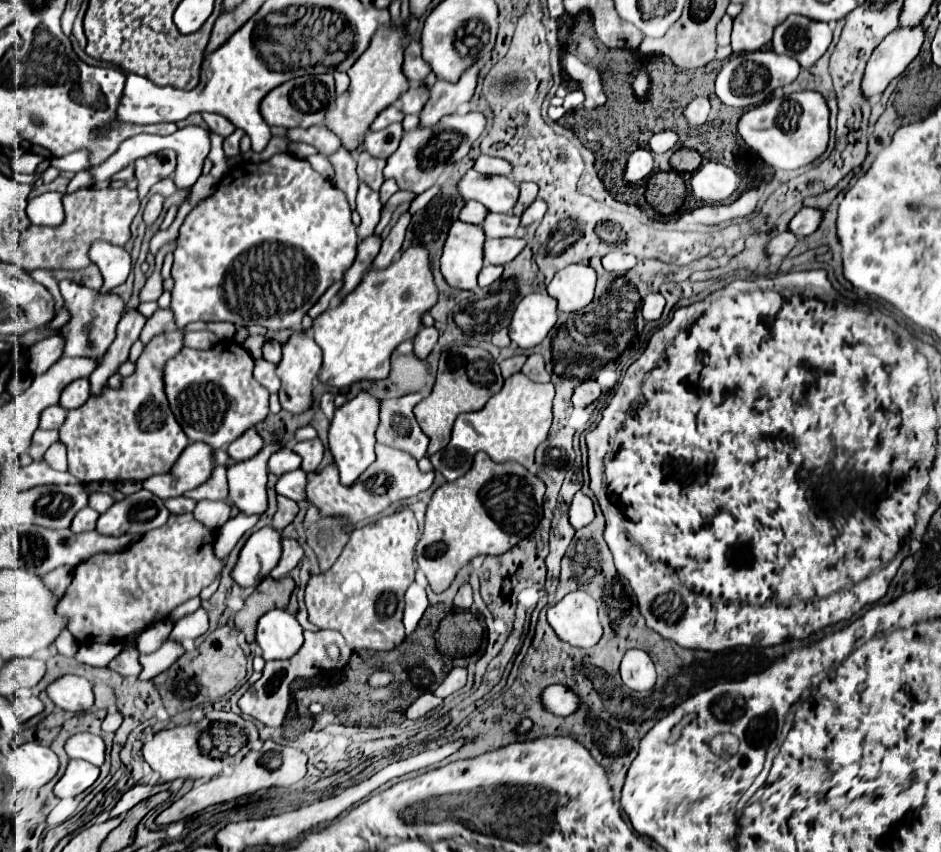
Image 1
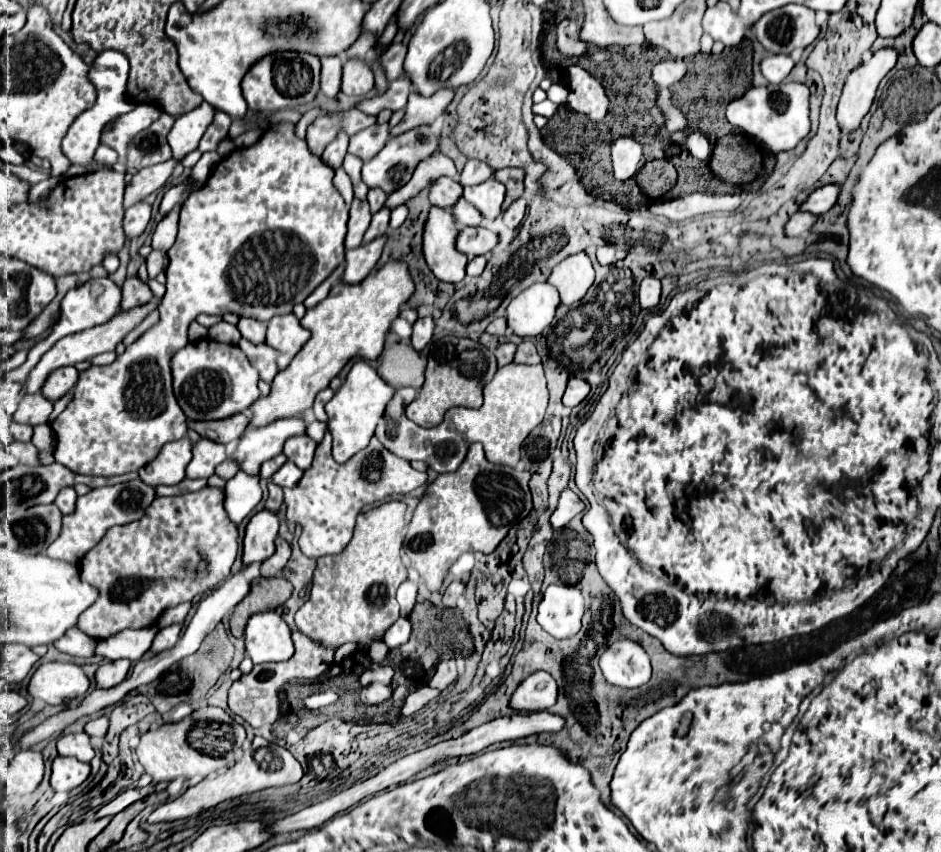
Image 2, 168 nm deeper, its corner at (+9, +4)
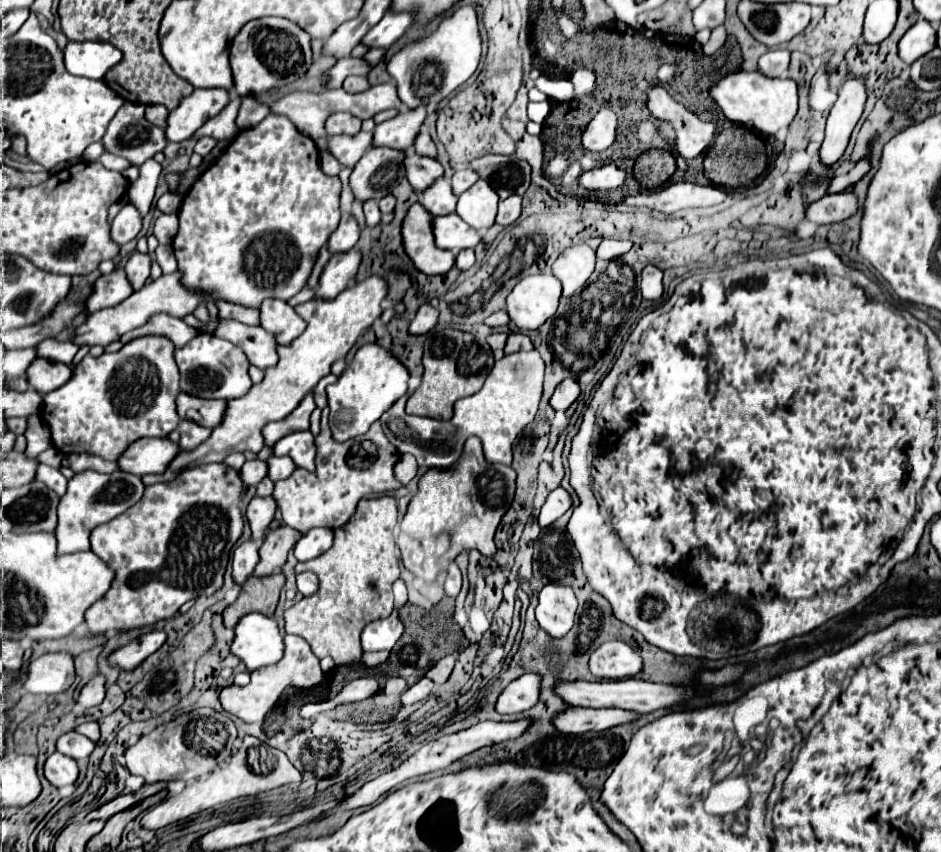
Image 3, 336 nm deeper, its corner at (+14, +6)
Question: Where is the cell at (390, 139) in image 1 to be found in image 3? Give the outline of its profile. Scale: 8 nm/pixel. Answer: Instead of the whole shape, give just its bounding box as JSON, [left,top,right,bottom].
[326,131,372,167]

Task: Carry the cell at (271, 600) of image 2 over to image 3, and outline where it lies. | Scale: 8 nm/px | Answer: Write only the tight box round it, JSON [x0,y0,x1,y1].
[224,571,284,627]

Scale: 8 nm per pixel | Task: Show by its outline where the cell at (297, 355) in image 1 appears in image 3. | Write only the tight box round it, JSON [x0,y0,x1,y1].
[260,299,306,345]

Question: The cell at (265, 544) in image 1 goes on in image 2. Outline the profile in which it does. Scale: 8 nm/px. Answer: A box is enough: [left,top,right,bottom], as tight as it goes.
[243,511,279,565]

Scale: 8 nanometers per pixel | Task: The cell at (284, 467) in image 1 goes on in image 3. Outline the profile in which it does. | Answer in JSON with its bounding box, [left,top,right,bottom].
[240,461,266,487]

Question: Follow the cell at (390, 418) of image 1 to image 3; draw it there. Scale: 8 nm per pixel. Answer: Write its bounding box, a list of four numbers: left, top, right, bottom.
[382,349,544,469]

